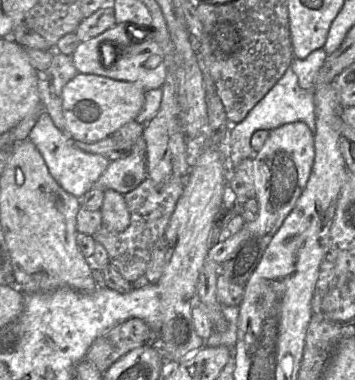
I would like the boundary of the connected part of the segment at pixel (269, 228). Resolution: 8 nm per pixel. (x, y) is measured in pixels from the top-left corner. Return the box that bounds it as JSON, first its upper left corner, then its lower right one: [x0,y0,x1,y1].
[207,121,315,264]

